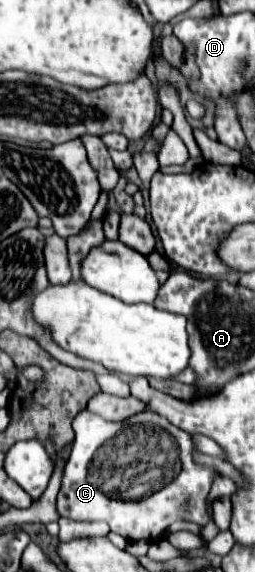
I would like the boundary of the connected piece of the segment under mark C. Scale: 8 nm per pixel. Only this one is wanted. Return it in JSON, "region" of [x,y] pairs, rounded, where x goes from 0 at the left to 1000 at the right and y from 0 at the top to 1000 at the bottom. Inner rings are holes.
{"region":[[[329,715],[298,726],[282,750],[298,764],[220,876],[235,904],[267,904],[282,911],[416,911],[439,932],[463,932],[502,946],[573,949],[627,946],[682,911],[753,911],[784,921],[824,911],[816,865],[855,820],[831,813],[792,813],[761,802],[769,778],[745,757],[682,747],[659,733],[604,726],[588,715],[463,740],[416,736]]]}

